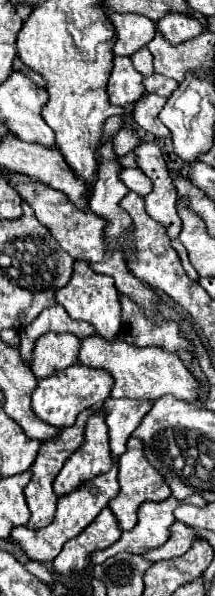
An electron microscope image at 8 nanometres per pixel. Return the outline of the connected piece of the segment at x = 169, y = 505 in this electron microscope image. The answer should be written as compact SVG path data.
M170 497L162 503L154 503L154 501L146 501L138 507L138 523L134 525L134 529L126 531L114 545L110 545L108 549L100 549L94 551L90 555L90 565L100 565L104 563L108 557L120 553L120 551L128 551L128 553L136 553L142 555L144 549L154 549L160 547L162 543L166 543L168 535L170 535L170 525L174 523L174 509L180 505L182 501Z

